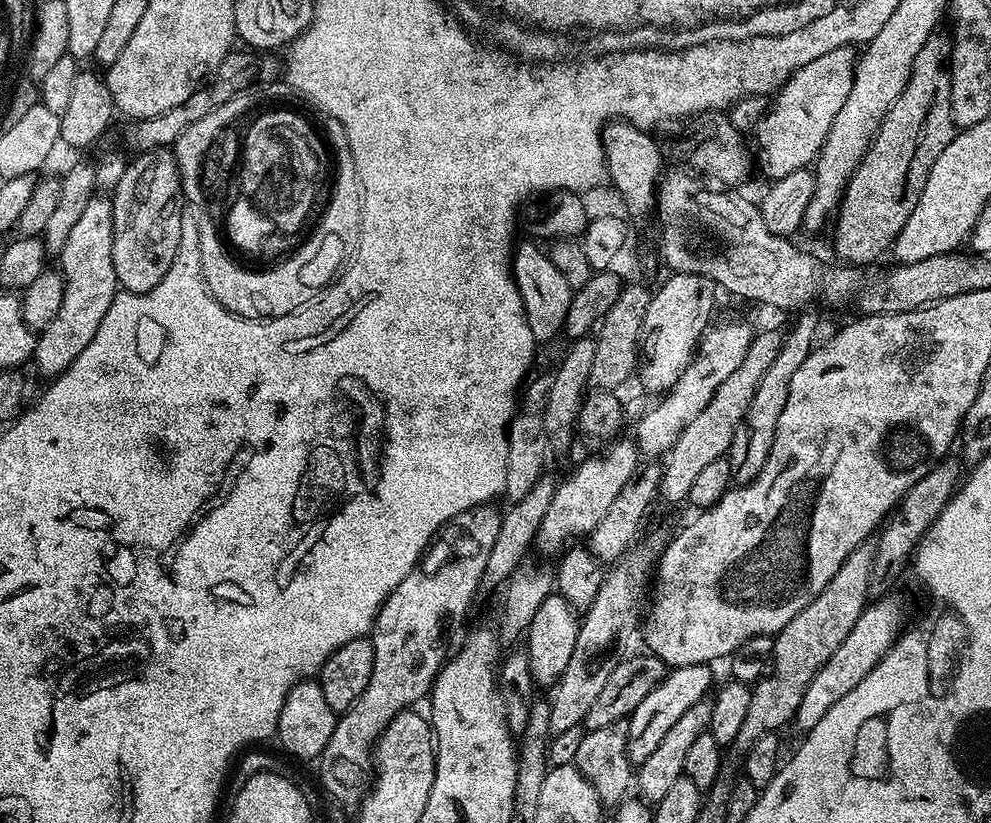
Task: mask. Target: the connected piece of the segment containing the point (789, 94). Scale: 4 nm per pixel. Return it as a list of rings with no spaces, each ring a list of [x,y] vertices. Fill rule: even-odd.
[[[855,47],[835,48],[830,54],[822,54],[822,58],[814,58],[814,62],[806,62],[806,66],[799,68],[775,93],[776,101],[771,101],[754,129],[758,168],[769,176],[769,181],[785,178],[799,168],[808,168],[819,156],[838,110],[842,110],[846,98],[850,98],[857,63]]]

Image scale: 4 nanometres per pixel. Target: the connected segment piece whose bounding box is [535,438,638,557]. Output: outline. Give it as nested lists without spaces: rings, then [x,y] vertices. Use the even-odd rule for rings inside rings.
[[[617,438],[599,454],[589,455],[572,473],[568,480],[560,480],[556,486],[554,498],[550,498],[550,510],[546,510],[546,518],[542,518],[542,526],[538,526],[535,547],[541,548],[546,555],[555,557],[565,551],[566,545],[575,536],[587,537],[589,532],[602,522],[606,509],[614,503],[626,482],[636,473],[638,453],[631,439]]]

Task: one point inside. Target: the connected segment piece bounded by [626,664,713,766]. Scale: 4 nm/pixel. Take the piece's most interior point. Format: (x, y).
(683, 687)

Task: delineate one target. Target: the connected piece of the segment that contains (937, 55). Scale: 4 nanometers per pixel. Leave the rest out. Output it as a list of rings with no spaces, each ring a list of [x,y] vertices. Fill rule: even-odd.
[[[940,30],[933,32],[926,46],[918,50],[906,90],[902,90],[902,94],[898,94],[898,102],[890,106],[875,138],[869,143],[868,152],[848,179],[844,199],[838,206],[840,225],[836,228],[835,259],[845,265],[875,265],[875,260],[891,249],[902,226],[906,226],[906,218],[910,218],[914,211],[917,191],[912,186],[912,167],[916,164],[916,151],[920,148],[920,135],[932,107],[940,100],[940,89],[947,89],[952,81],[952,41],[942,33]]]

